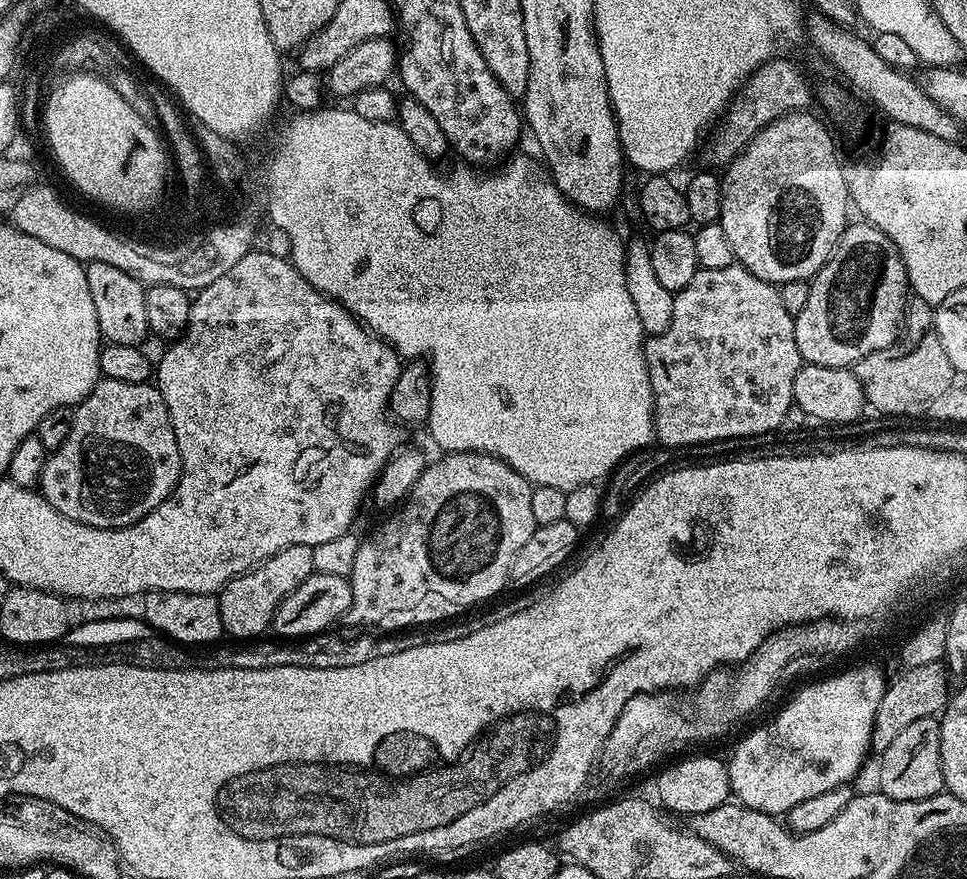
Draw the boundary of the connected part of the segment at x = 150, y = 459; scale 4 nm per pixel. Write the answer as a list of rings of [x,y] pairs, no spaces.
[[[99,380],[92,393],[72,413],[74,426],[62,446],[51,449],[38,491],[54,510],[74,522],[99,528],[124,528],[153,512],[180,481],[180,451],[162,394],[151,383]]]

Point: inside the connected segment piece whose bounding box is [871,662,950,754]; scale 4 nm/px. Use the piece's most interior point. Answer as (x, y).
(922, 692)

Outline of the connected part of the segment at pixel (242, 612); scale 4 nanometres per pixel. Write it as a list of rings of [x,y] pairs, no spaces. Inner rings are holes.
[[[286,546],[286,550],[274,554],[269,560],[263,560],[249,572],[234,577],[225,588],[220,589],[218,599],[222,626],[233,641],[254,640],[271,629],[278,606],[316,571],[312,551],[310,546]]]

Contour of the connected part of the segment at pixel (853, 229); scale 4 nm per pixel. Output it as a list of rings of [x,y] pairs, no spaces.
[[[867,222],[849,223],[836,249],[810,281],[810,298],[794,319],[803,363],[846,368],[866,354],[897,343],[908,310],[908,271],[900,251],[882,230]]]

